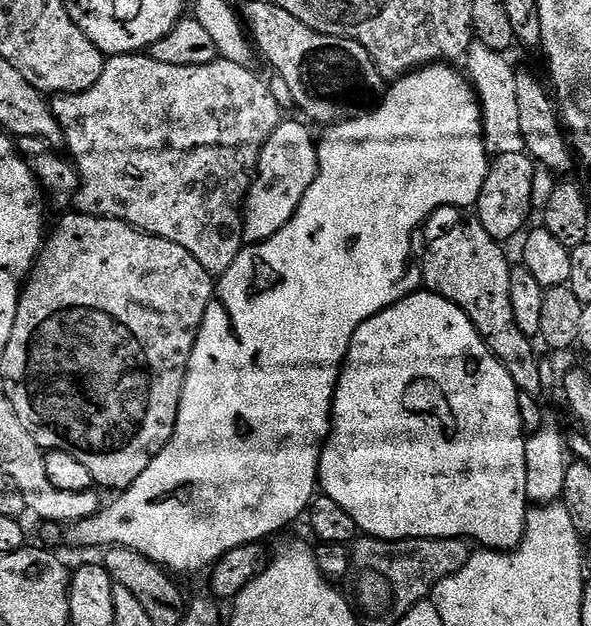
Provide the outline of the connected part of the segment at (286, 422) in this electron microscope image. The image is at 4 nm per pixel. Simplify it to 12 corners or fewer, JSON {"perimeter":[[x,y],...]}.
{"perimeter":[[446,62],[217,277],[170,444],[77,547],[202,571],[310,507],[352,334],[477,205]]}

